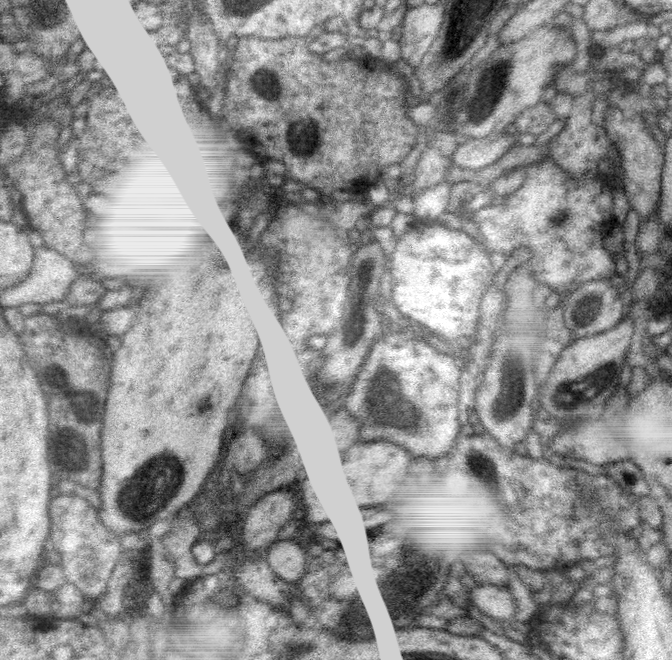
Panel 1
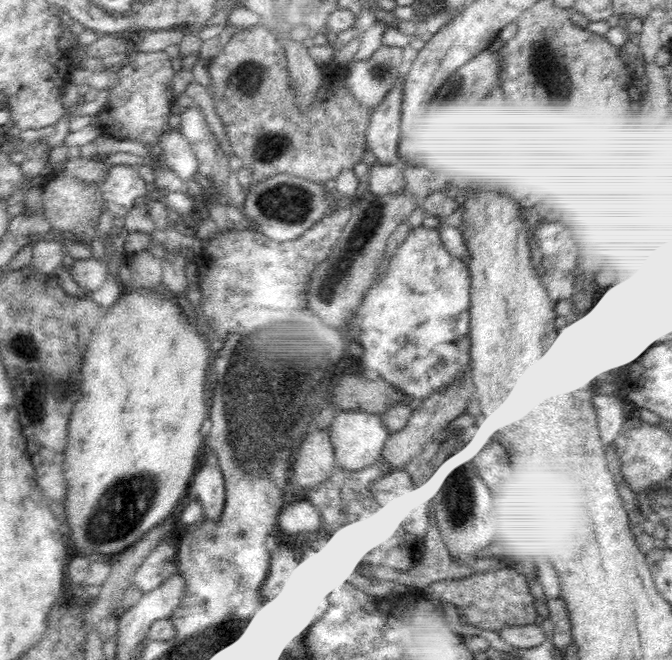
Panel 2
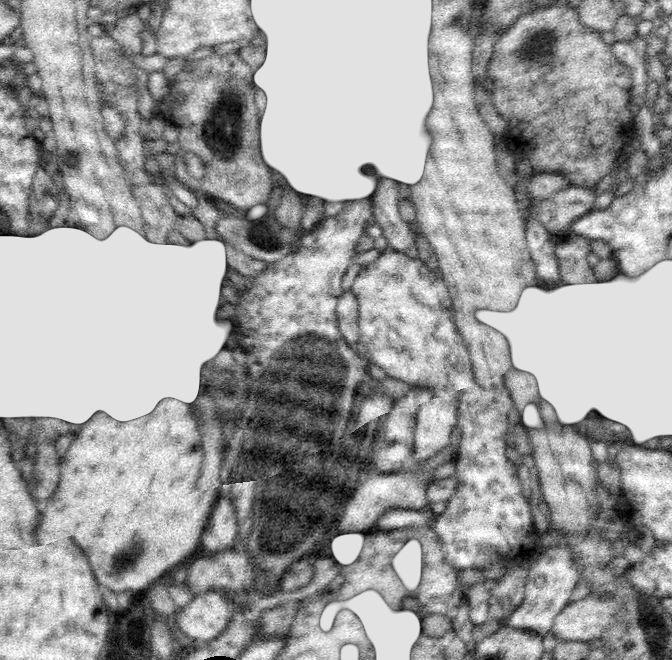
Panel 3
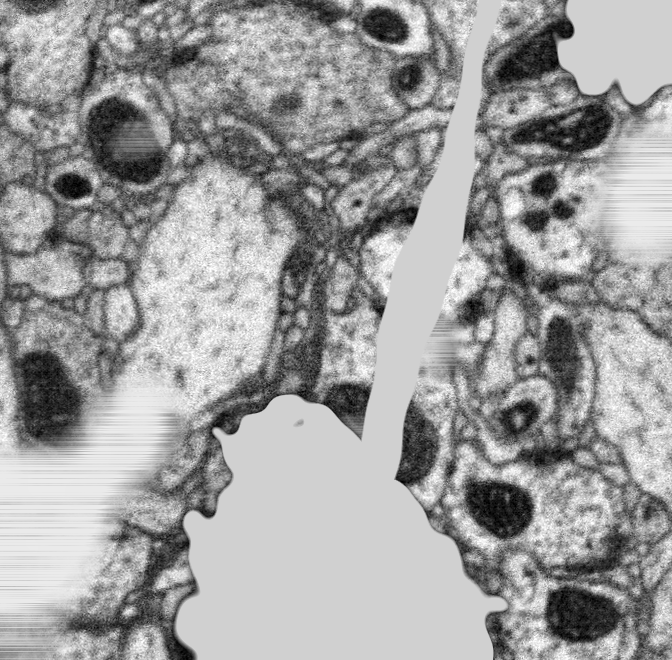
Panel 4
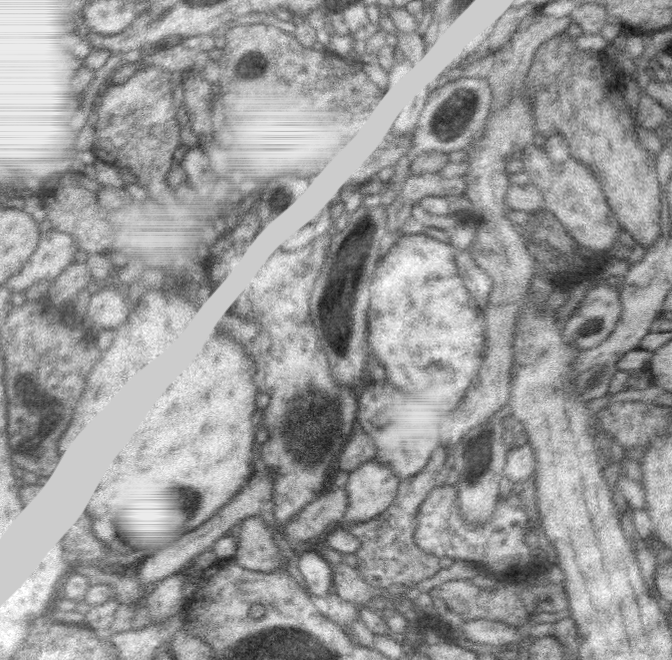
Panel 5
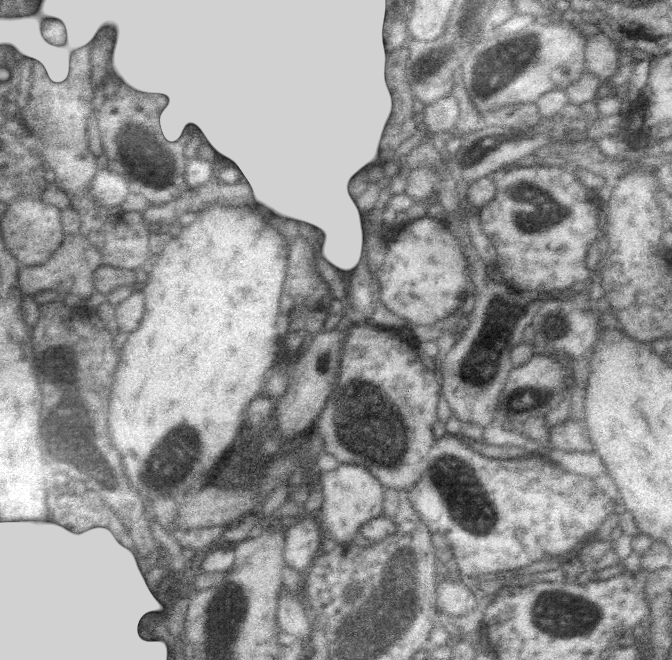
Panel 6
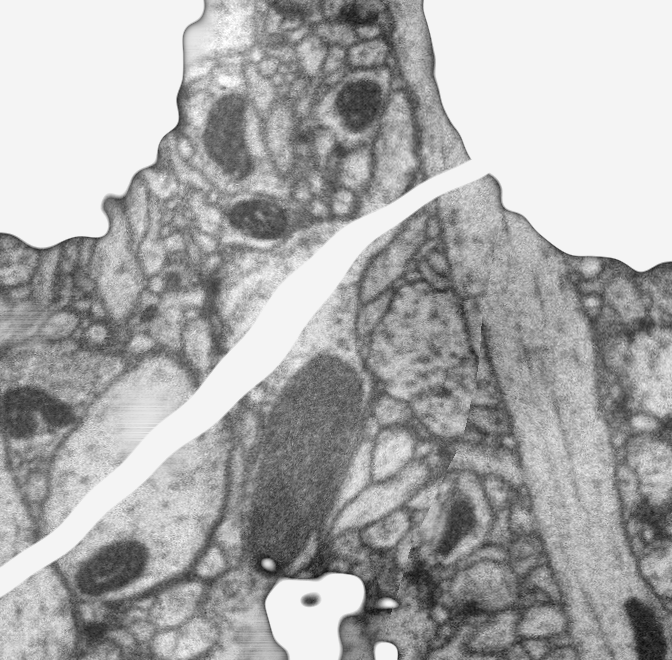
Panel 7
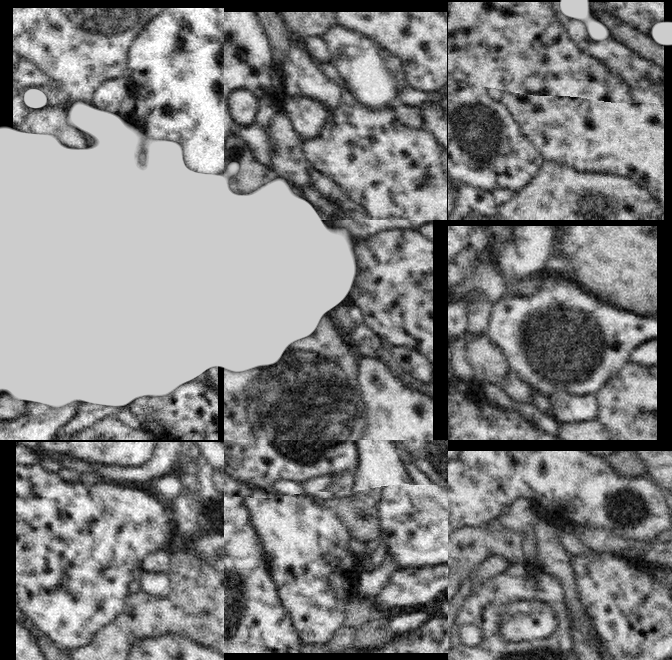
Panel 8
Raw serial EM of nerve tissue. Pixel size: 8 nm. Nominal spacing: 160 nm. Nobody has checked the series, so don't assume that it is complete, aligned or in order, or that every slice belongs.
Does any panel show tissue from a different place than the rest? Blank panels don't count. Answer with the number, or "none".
8

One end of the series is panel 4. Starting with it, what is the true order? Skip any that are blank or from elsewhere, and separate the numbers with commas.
4, 6, 1, 5, 2, 7, 3

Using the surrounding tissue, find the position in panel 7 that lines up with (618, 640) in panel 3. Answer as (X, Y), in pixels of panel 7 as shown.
(612, 647)

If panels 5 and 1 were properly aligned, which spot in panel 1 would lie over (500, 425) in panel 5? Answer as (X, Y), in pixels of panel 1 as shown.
(519, 406)

